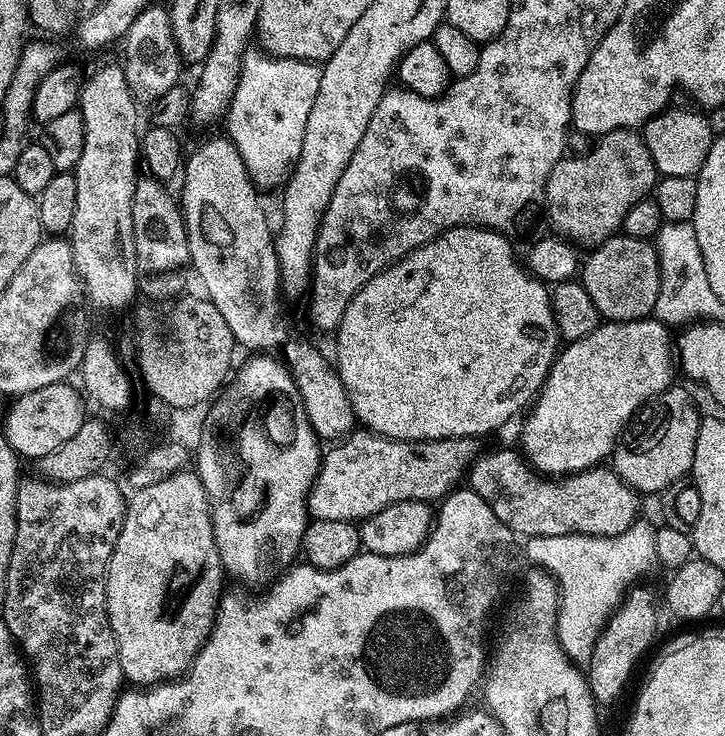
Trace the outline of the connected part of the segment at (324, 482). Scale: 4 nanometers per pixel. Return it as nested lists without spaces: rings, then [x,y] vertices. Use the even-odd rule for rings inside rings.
[[[353,430],[323,453],[316,480],[308,491],[309,517],[359,522],[378,514],[378,510],[386,510],[386,506],[394,506],[394,502],[439,502],[465,479],[474,459],[472,444],[470,436],[449,440],[389,440],[367,430]]]

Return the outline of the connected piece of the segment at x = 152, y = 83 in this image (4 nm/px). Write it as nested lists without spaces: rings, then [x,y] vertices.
[[[153,2],[150,7],[142,9],[138,18],[134,18],[130,30],[124,35],[122,67],[126,74],[126,86],[130,86],[130,94],[141,105],[152,104],[158,98],[162,98],[166,90],[181,83],[182,61],[172,29],[169,9],[165,5],[163,8],[160,2]]]

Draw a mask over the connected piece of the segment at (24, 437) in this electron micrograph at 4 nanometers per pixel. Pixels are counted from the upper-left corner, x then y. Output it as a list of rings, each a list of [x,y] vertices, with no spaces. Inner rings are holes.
[[[68,382],[42,386],[42,390],[28,392],[25,396],[17,396],[11,401],[8,413],[4,416],[2,435],[8,439],[8,444],[16,451],[17,457],[35,458],[45,456],[62,442],[67,442],[73,434],[78,434],[78,426],[86,419],[84,404],[80,401],[81,393],[68,385]]]

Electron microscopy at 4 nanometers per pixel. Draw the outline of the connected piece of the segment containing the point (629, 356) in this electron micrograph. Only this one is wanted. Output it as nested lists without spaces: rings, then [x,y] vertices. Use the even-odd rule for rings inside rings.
[[[655,318],[630,322],[613,320],[601,322],[586,338],[565,343],[552,361],[552,368],[536,393],[530,411],[523,417],[519,447],[525,461],[548,478],[564,478],[603,465],[615,452],[633,416],[658,393],[673,387],[674,344],[670,336],[668,340],[668,332],[669,325]]]

